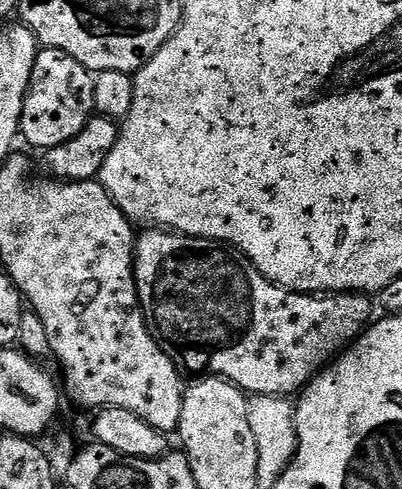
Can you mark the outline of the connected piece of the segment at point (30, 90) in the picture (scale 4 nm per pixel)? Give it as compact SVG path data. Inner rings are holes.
M53 47L37 50L34 69L30 73L30 85L26 89L22 105L20 118L22 139L32 147L47 149L70 141L70 137L78 137L78 133L82 133L84 126L94 117L95 84L93 72L78 61L74 61L70 53L62 53L62 49Z

